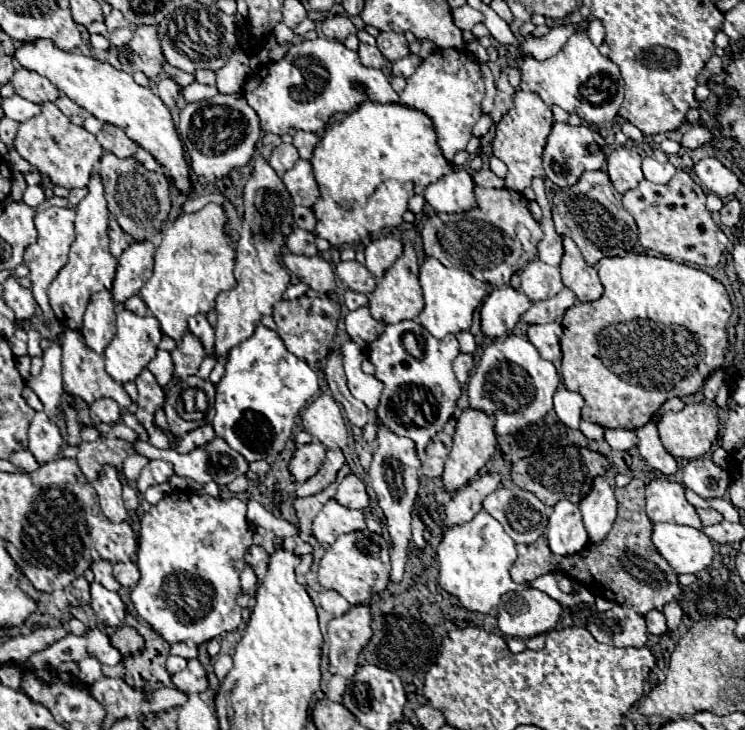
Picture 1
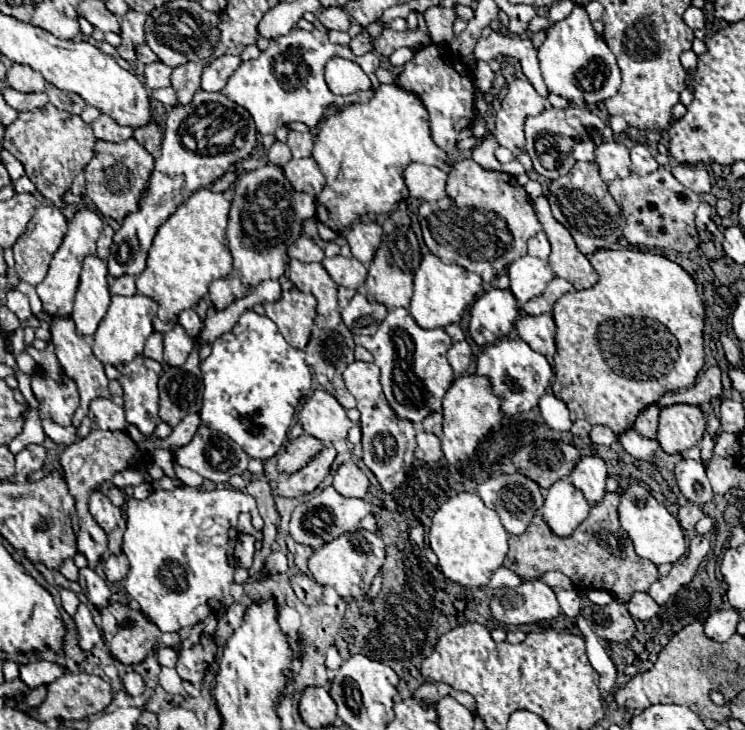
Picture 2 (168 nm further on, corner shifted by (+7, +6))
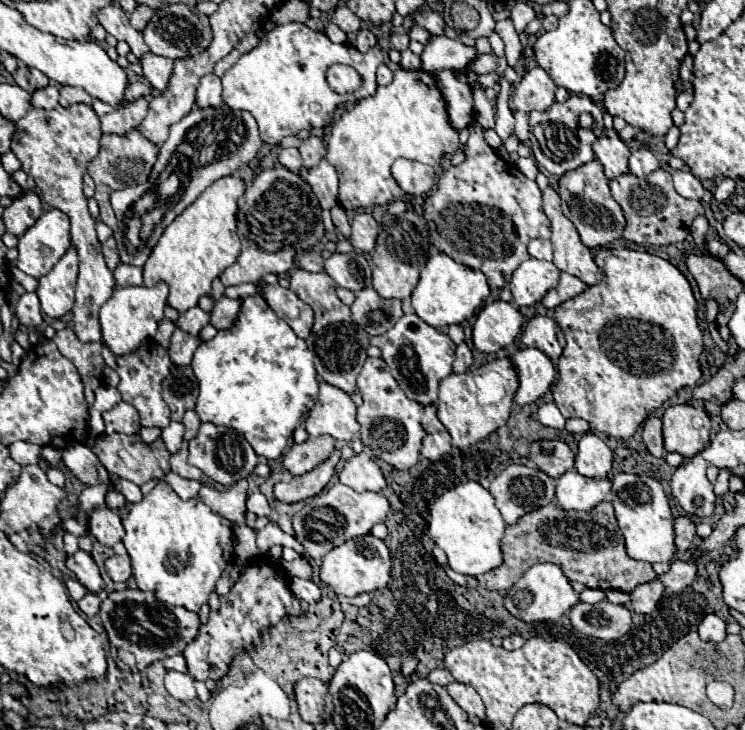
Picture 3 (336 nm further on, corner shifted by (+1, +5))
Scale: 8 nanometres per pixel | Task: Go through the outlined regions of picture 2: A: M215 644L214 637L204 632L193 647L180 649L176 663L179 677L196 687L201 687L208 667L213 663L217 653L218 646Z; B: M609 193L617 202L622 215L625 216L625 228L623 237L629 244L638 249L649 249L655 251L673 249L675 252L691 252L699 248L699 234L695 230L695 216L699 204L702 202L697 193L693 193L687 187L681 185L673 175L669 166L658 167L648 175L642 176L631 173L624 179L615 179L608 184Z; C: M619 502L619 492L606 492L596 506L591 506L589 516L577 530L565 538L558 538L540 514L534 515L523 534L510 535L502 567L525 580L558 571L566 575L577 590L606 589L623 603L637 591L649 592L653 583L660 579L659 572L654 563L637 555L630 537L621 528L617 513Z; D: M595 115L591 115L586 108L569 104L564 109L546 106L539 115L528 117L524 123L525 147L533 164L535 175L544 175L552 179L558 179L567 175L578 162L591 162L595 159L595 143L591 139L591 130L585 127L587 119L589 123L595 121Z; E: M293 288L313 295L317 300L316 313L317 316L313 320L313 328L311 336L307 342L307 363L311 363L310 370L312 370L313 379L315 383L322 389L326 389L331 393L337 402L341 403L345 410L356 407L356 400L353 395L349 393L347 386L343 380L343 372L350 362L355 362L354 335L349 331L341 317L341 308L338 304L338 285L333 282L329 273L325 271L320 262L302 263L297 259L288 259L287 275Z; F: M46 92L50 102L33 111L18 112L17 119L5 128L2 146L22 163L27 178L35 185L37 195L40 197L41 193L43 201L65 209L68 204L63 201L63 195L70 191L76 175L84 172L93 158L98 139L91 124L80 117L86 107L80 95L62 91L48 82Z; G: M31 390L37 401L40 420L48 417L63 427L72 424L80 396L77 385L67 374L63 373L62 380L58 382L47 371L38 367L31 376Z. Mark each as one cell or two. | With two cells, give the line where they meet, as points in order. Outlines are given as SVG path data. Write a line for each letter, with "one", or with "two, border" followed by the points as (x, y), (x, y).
A: one
B: one
C: one
D: one
E: one
F: two, border (49, 102), (59, 109), (79, 115)
G: one

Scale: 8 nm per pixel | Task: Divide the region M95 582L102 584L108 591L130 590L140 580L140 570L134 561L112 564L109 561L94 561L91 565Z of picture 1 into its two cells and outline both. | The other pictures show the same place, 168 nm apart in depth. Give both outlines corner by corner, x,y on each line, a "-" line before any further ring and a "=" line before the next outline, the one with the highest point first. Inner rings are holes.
94,561
91,565
95,582
102,584
108,591
120,592
122,591
122,585
116,581
113,576
113,564
109,561
=
134,561
113,564
113,576
122,585
122,590
130,590
140,580
140,570

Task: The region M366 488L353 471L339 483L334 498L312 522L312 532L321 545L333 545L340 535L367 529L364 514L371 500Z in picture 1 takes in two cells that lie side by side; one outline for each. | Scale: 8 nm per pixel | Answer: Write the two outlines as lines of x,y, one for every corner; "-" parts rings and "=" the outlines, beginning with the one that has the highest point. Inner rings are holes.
353,471
339,483
334,499
343,507
366,511
366,505
371,503
366,486
=
329,499
312,522
314,537
321,545
333,545
340,535
367,529
367,515
364,514
363,510
348,509
336,499

